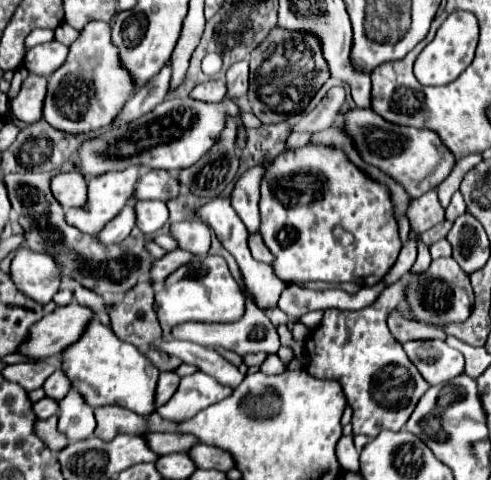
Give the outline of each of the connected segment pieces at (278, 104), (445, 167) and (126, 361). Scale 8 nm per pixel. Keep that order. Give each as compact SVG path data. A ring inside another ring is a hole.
M274 27L266 41L262 41L262 45L258 45L250 55L250 109L262 123L280 123L288 119L292 113L296 113L296 109L306 107L306 103L326 83L328 77L330 73L316 37L306 33L290 33ZM288 73L304 73L302 87L300 83L290 81Z
M354 107L344 111L340 127L346 135L352 137L354 147L364 159L364 163L378 167L382 173L392 177L406 189L410 197L420 197L422 193L426 193L426 189L438 187L456 163L450 151L446 151L446 161L442 161L444 147L438 141L438 137L430 133L430 129L406 129L400 125L390 125L388 121L378 117L372 109Z
M92 319L82 337L62 351L62 371L90 407L120 405L146 415L154 409L154 389L160 371L130 343L122 343L110 327Z

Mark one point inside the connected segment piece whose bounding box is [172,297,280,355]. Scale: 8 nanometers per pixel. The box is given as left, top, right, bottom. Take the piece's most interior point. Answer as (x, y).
(253, 332)

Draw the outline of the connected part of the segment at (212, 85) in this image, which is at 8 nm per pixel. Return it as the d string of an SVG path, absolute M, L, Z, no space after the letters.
M208 81L208 83L196 85L192 89L190 97L196 101L204 101L204 103L218 103L218 101L222 101L224 93L226 93L226 87L222 81Z

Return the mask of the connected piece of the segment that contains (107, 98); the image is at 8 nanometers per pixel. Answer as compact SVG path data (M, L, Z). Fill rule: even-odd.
M92 21L70 45L66 61L48 77L48 91L42 109L44 119L66 133L94 131L110 125L134 91L136 81L122 65L118 47L112 43L112 27L102 21Z

